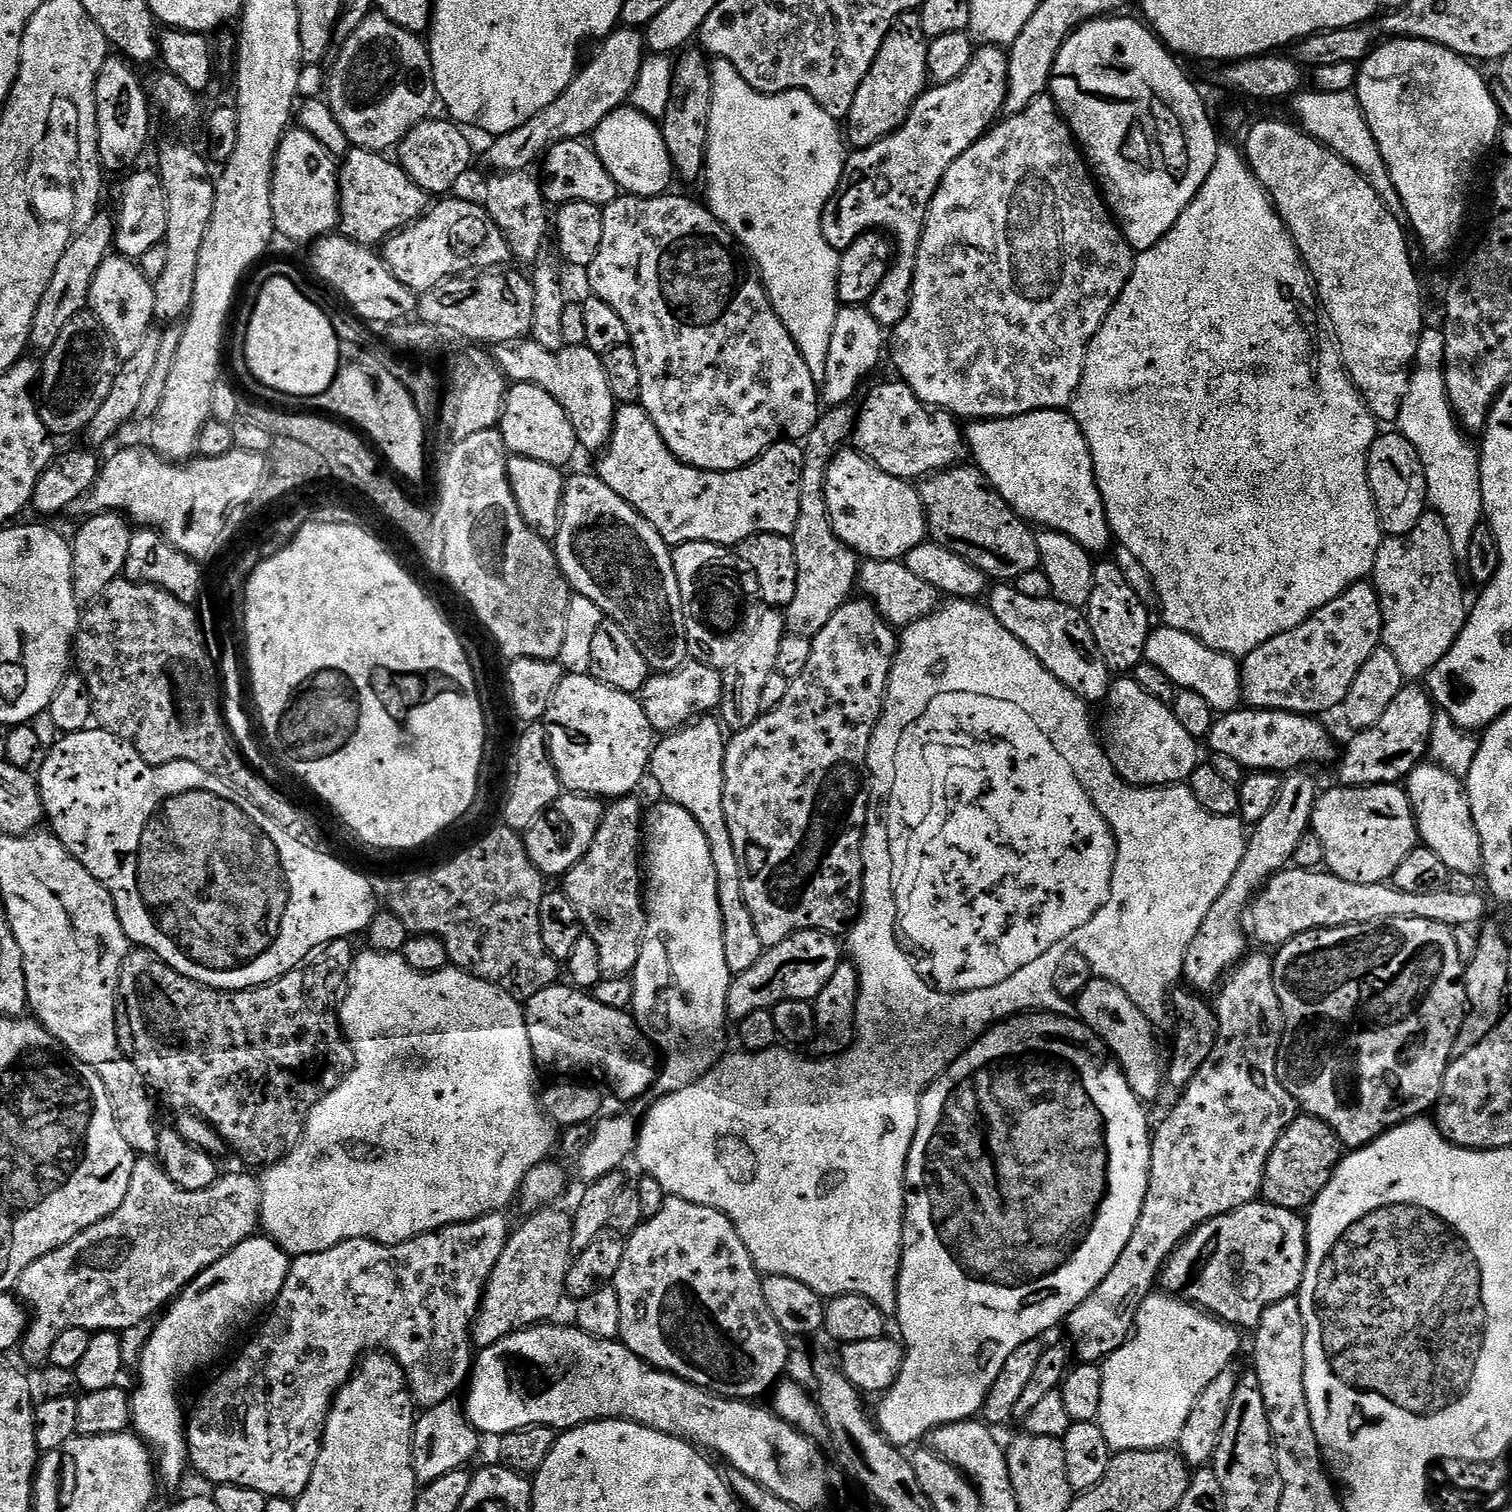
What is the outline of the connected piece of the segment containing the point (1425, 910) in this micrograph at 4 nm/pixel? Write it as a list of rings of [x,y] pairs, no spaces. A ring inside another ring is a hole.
[[[1289,866],[1283,872],[1275,872],[1268,883],[1255,893],[1250,905],[1250,932],[1262,943],[1269,944],[1264,946],[1276,950],[1281,944],[1298,938],[1298,934],[1319,928],[1358,926],[1390,918],[1422,918],[1450,929],[1472,928],[1485,919],[1483,916],[1488,912],[1488,904],[1489,897],[1480,890],[1474,894],[1454,894],[1452,888],[1446,887],[1430,894],[1402,894],[1402,890],[1393,888],[1388,882],[1346,882],[1346,878],[1338,878],[1327,870],[1311,872]]]

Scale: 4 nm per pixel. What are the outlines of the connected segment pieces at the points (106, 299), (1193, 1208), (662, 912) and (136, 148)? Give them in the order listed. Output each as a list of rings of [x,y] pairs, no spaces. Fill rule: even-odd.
[[[119,254],[105,256],[102,266],[98,266],[98,272],[94,274],[88,299],[90,311],[112,340],[116,355],[121,361],[130,358],[130,354],[138,350],[142,338],[146,338],[148,329],[153,327],[156,320],[152,285],[153,281],[147,280],[142,274],[139,263]]]
[[[1264,952],[1245,955],[1223,981],[1219,989],[1220,997],[1214,1000],[1214,1050],[1210,1050],[1210,1058],[1202,1062],[1198,1074],[1194,1074],[1194,1078],[1179,1093],[1180,1101],[1165,1114],[1164,1121],[1157,1128],[1155,1125],[1151,1133],[1148,1189],[1142,1202],[1138,1226],[1134,1226],[1134,1234],[1130,1234],[1126,1250],[1122,1250],[1118,1262],[1114,1262],[1114,1270],[1110,1270],[1104,1281],[1068,1316],[1066,1329],[1072,1335],[1071,1343],[1079,1363],[1100,1364],[1111,1352],[1117,1352],[1128,1343],[1136,1326],[1138,1310],[1145,1298],[1153,1295],[1164,1263],[1194,1229],[1207,1220],[1241,1208],[1243,1204],[1253,1203],[1261,1195],[1270,1150],[1274,1150],[1278,1138],[1282,1138],[1298,1115],[1294,1098],[1276,1077],[1276,1049],[1284,1032],[1284,1015],[1276,993],[1273,957]]]
[[[659,802],[651,809],[650,807],[644,813],[642,821],[642,888],[643,898],[646,905],[647,919],[644,921],[644,937],[640,943],[640,953],[638,954],[638,962],[636,970],[632,973],[630,979],[632,981],[632,989],[634,990],[634,998],[630,1009],[631,1015],[637,1024],[640,1025],[640,1031],[644,1033],[649,1041],[669,1040],[668,1057],[665,1058],[664,1064],[659,1065],[654,1088],[657,1093],[667,1094],[669,1092],[677,1092],[699,1080],[704,1073],[711,1070],[712,1065],[721,1059],[722,1051],[720,1047],[724,1044],[724,1023],[729,1023],[728,1014],[728,991],[734,979],[734,973],[730,970],[730,966],[726,966],[726,950],[722,946],[722,910],[718,906],[718,878],[714,874],[714,858],[710,854],[710,842],[706,842],[706,834],[702,834],[702,826],[698,826],[698,822],[694,822],[694,818],[690,814],[690,810],[686,810],[677,804],[669,804],[667,802]],[[659,1020],[672,1020],[665,1028],[660,1028]],[[680,1020],[696,1020],[693,1024],[684,1025]]]
[[[109,55],[96,79],[96,125],[100,162],[105,173],[131,169],[148,144],[150,101],[137,69],[119,55]]]

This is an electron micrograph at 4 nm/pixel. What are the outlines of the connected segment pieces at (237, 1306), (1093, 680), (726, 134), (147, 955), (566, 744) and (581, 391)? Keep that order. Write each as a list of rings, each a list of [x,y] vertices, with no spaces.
[[[253,1234],[238,1246],[231,1248],[223,1258],[214,1262],[205,1272],[197,1274],[181,1290],[179,1296],[167,1305],[163,1315],[155,1321],[156,1328],[154,1324],[144,1347],[144,1353],[140,1356],[138,1365],[140,1385],[137,1386],[136,1393],[133,1391],[130,1396],[132,1401],[131,1427],[135,1435],[154,1449],[154,1464],[158,1469],[159,1479],[163,1483],[164,1480],[168,1484],[178,1483],[183,1478],[184,1471],[189,1471],[190,1468],[186,1412],[185,1409],[184,1412],[180,1409],[180,1383],[187,1376],[194,1375],[199,1368],[214,1363],[219,1358],[220,1351],[227,1346],[232,1331],[239,1324],[246,1323],[251,1316],[258,1315],[260,1311],[263,1313],[271,1309],[286,1282],[289,1263],[289,1253],[285,1252],[275,1240],[264,1234]]]
[[[996,582],[991,585],[986,596],[986,607],[994,614],[994,618],[998,618],[998,622],[1002,622],[1002,626],[1006,626],[1006,630],[1010,630],[1010,634],[1014,634],[1014,638],[1018,638],[1018,642],[1022,642],[1026,650],[1030,650],[1030,654],[1034,654],[1038,662],[1042,662],[1042,666],[1046,666],[1046,670],[1050,670],[1050,674],[1054,674],[1057,684],[1068,688],[1073,696],[1089,705],[1095,706],[1099,700],[1100,703],[1107,701],[1114,673],[1106,666],[1102,650],[1098,650],[1098,642],[1094,642],[1087,615],[1081,609],[1071,608],[1054,599],[1026,598],[1026,594],[1018,594],[1016,587],[1008,582]]]
[[[716,60],[711,65],[711,69],[712,109],[708,119],[708,159],[703,174],[703,179],[708,180],[706,207],[708,211],[716,215],[717,220],[728,229],[732,239],[750,257],[760,281],[764,284],[764,289],[768,291],[768,297],[782,322],[782,326],[786,326],[786,330],[790,330],[790,338],[794,338],[802,358],[806,358],[806,366],[810,366],[810,374],[814,374],[817,382],[823,381],[826,374],[826,354],[830,354],[830,334],[834,334],[834,318],[838,307],[836,287],[838,286],[840,252],[832,248],[830,242],[826,242],[826,238],[822,234],[822,214],[826,202],[830,202],[834,190],[838,190],[838,182],[844,173],[846,140],[842,135],[841,125],[833,116],[826,114],[826,110],[822,110],[822,106],[818,106],[818,102],[814,102],[814,98],[810,98],[810,94],[805,92],[777,92],[775,96],[767,96],[764,92],[751,88],[742,78],[742,74],[738,74],[738,70],[734,70],[734,66],[730,66],[730,62]]]
[[[346,939],[325,944],[324,947],[316,949],[312,955],[307,956],[303,964],[299,964],[297,968],[290,970],[282,978],[262,988],[247,988],[241,992],[207,988],[204,984],[178,974],[178,970],[174,970],[166,962],[157,958],[155,952],[150,952],[146,948],[133,947],[122,962],[122,970],[119,972],[120,981],[116,987],[116,1022],[120,1029],[120,1045],[131,1057],[148,1088],[156,1096],[160,1095],[162,1103],[169,1104],[172,1108],[180,1108],[176,1110],[191,1110],[195,1115],[201,1116],[207,1124],[215,1128],[221,1141],[227,1147],[229,1144],[246,1163],[264,1164],[263,1166],[277,1164],[302,1138],[310,1110],[318,1103],[325,1091],[324,1083],[328,1080],[328,1071],[339,1062],[340,1056],[349,1055],[350,1045],[340,1022],[340,1005],[344,1003],[344,995],[348,992],[348,977],[352,974],[354,959],[352,943],[351,939]]]
[[[591,674],[586,676],[565,675],[564,681],[554,690],[548,712],[542,721],[548,735],[548,752],[556,767],[561,785],[569,793],[593,798],[619,798],[635,793],[640,779],[650,768],[654,733],[639,699],[631,692],[614,690],[598,682]]]
[[[517,342],[514,344],[497,344],[494,348],[496,365],[504,372],[505,380],[512,384],[533,384],[558,402],[562,410],[566,410],[566,418],[570,418],[570,426],[574,426],[576,443],[581,449],[588,452],[603,453],[608,446],[608,439],[612,437],[614,422],[616,421],[616,409],[618,407],[614,394],[610,394],[610,385],[606,383],[606,369],[600,361],[601,353],[590,350],[586,346],[565,346],[559,352],[545,350],[531,342]]]

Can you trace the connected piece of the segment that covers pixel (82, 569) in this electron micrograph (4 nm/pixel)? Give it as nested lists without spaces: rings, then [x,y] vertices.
[[[95,513],[78,530],[72,538],[72,585],[77,601],[91,603],[100,596],[110,581],[123,573],[126,553],[132,537],[131,525],[119,513]]]

